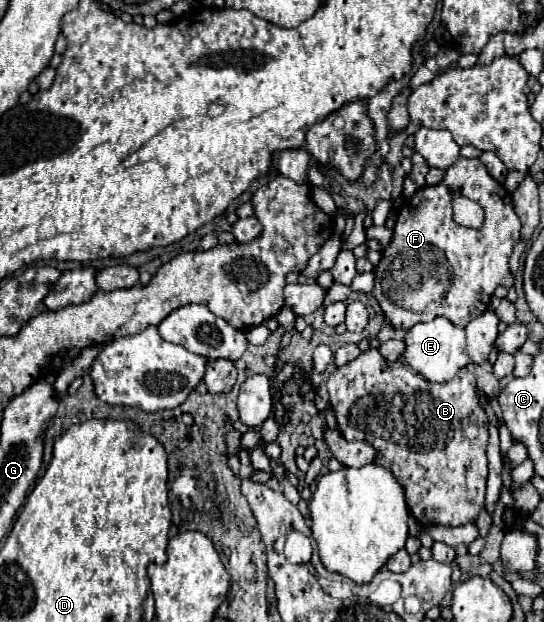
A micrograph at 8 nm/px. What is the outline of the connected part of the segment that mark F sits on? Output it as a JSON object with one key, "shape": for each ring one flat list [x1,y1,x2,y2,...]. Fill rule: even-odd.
{"shape":[[459,158,453,166,447,168,441,184,423,186,421,190,417,190,415,196,411,196,403,204,397,216,393,240,389,248,383,250,383,258,375,268,373,288,373,296,383,308,387,322,393,328,409,330,419,322,427,322,435,316,445,316,455,326,465,328,471,320,475,320,489,308,489,300,497,286,513,286,513,276,509,272,509,256,513,252,513,246,519,242,519,228,521,222,513,210,511,194,505,190,505,186,491,178,491,174,479,158],[451,190,459,190,463,196,481,204,481,208,485,210,485,222,481,230,463,228,453,222],[433,256,447,258,451,270,449,290,437,304,431,304,429,308,425,304,409,304,407,298,411,290,405,288,405,284,399,284,399,290,395,292,395,266,405,264,407,260,433,260],[395,294,399,294,403,306,395,304]]}

